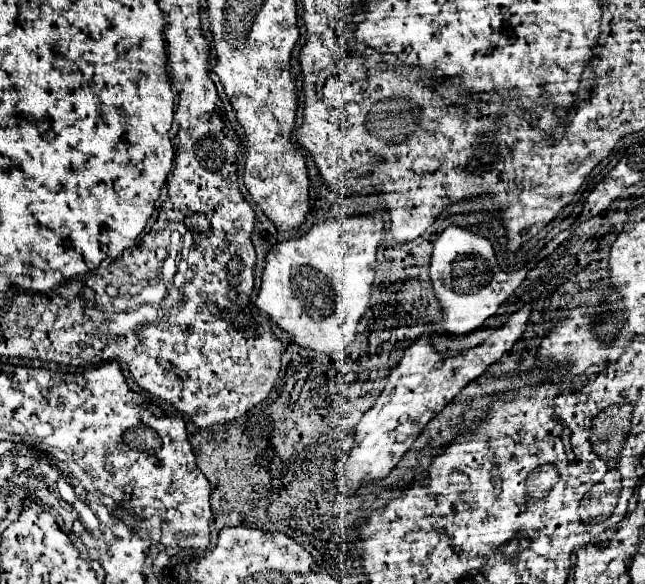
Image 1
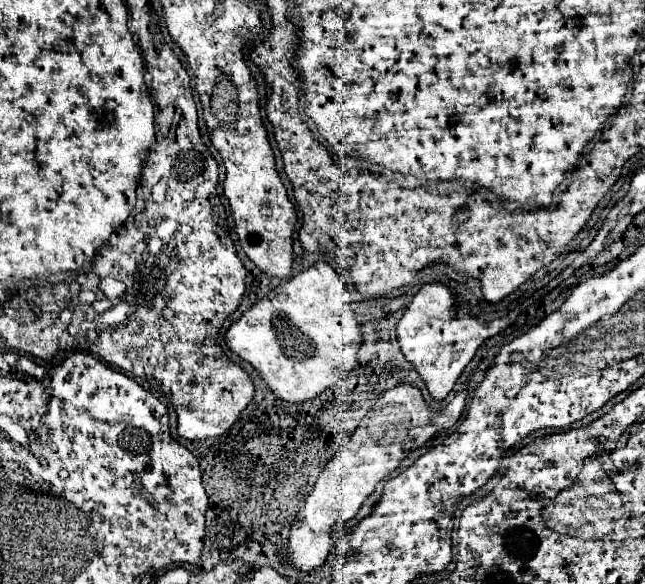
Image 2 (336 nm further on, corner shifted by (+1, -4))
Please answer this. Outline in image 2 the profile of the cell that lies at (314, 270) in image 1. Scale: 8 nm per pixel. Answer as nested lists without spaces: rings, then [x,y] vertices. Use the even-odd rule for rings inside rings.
[[[317,261],[253,303],[229,327],[225,341],[259,371],[279,399],[301,403],[315,399],[355,367],[363,331],[341,275],[329,263]]]

